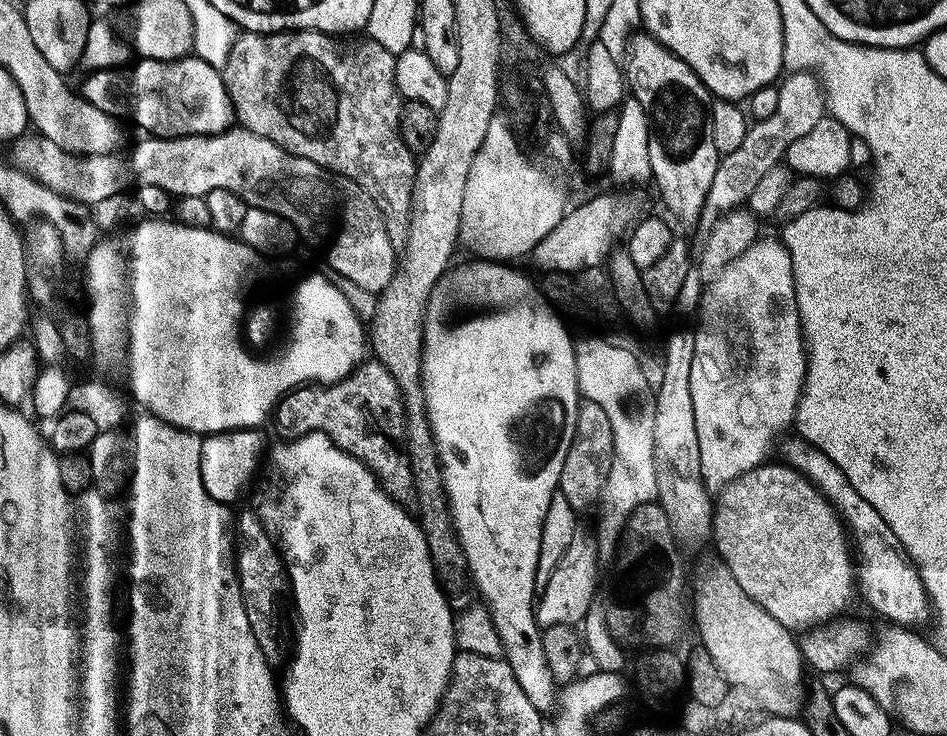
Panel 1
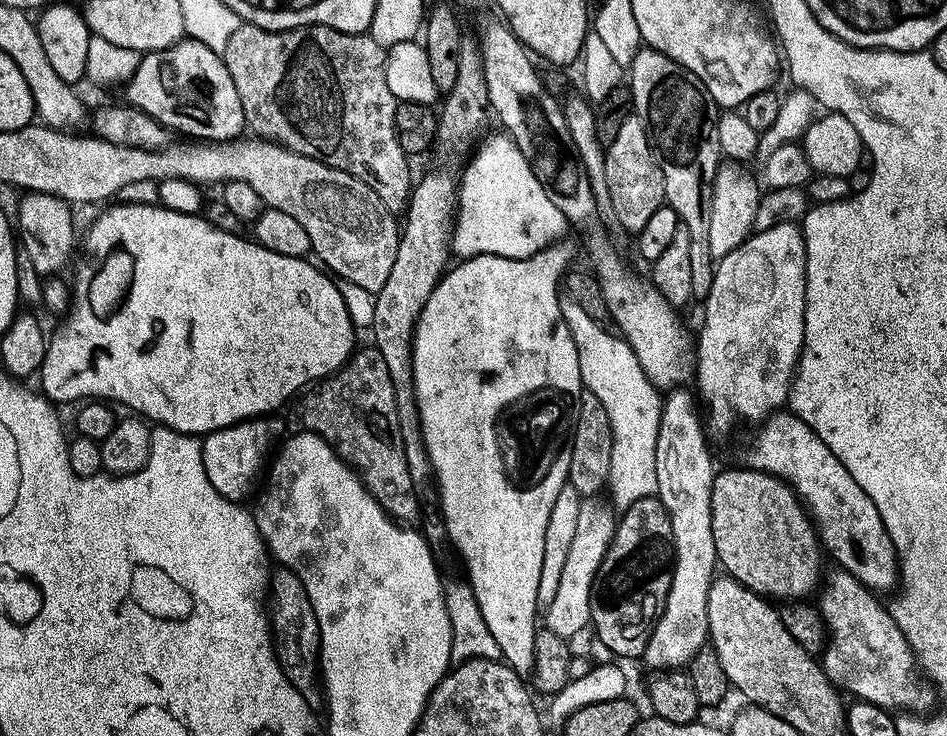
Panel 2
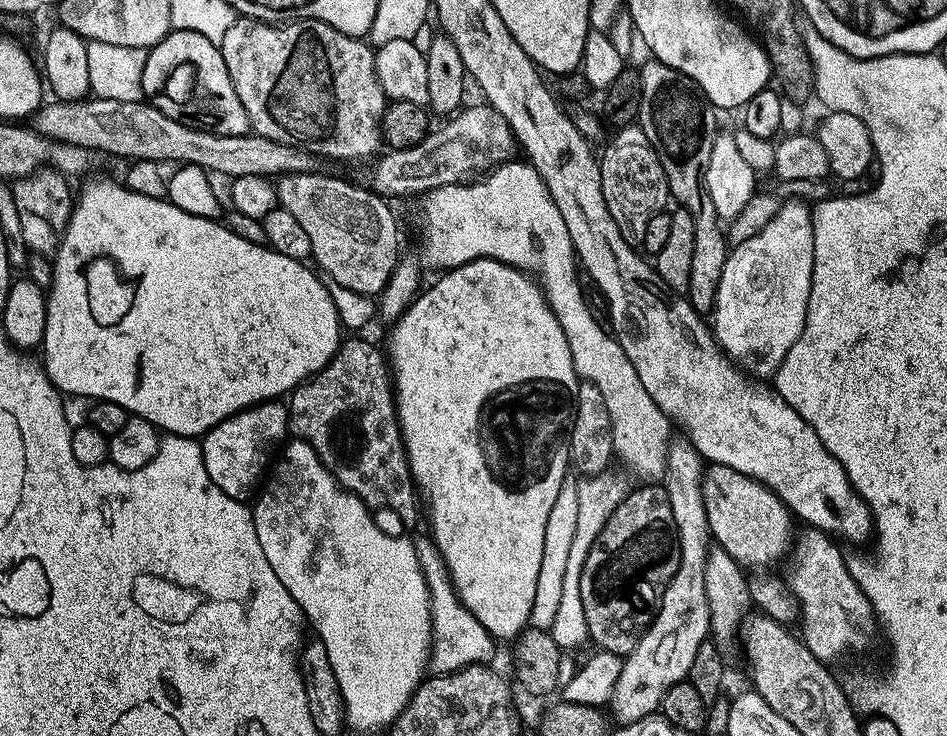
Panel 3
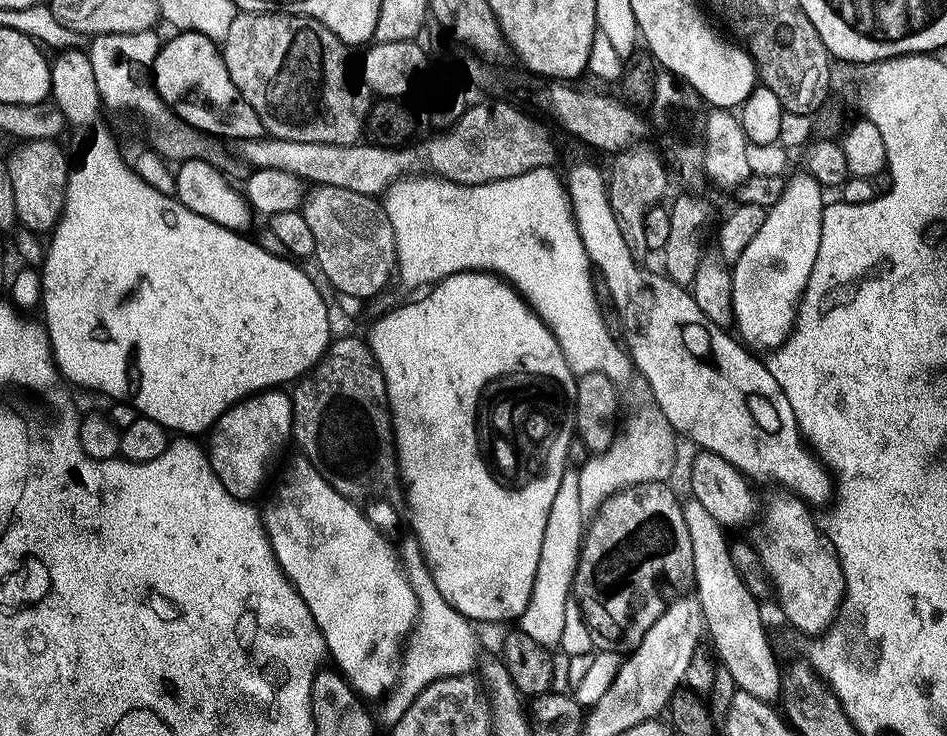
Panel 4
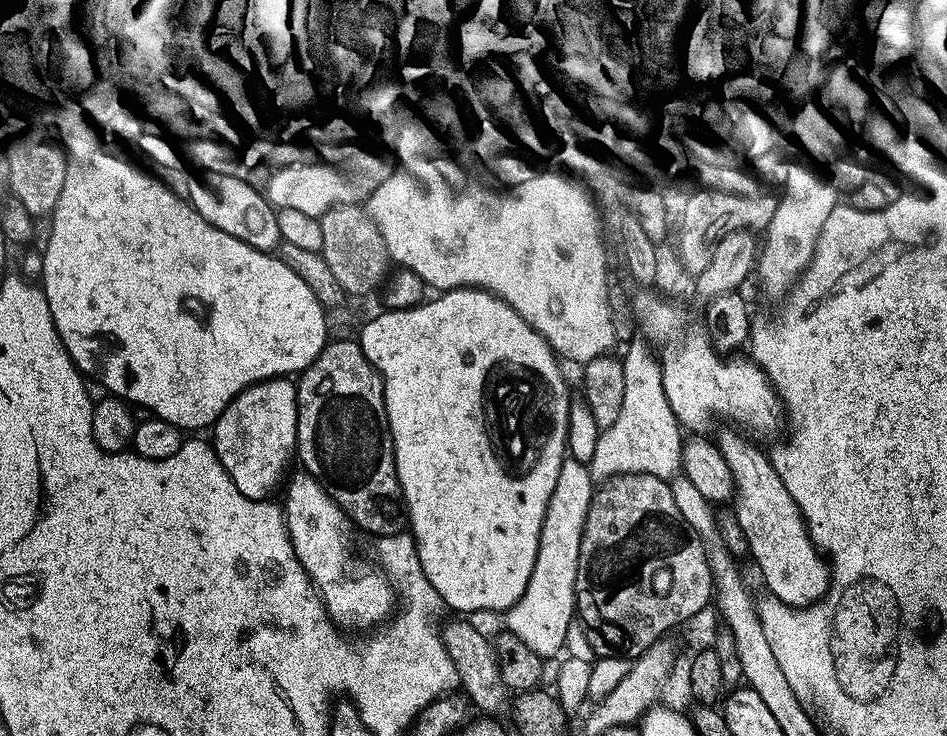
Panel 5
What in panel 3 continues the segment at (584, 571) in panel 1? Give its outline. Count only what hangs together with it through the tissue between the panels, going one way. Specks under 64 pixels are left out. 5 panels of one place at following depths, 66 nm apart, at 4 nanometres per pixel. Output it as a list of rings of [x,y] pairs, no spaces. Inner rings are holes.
[[[609,468],[598,475],[581,477],[577,481],[578,507],[577,529],[574,530],[573,544],[570,545],[569,561],[565,571],[565,581],[562,582],[562,597],[558,604],[558,612],[550,629],[552,637],[565,651],[572,652],[579,649],[584,640],[589,639],[588,627],[586,626],[586,614],[582,605],[581,576],[582,567],[585,566],[586,558],[597,541],[598,534],[610,518],[610,514],[618,508],[632,489],[629,475],[622,470],[615,472]]]

